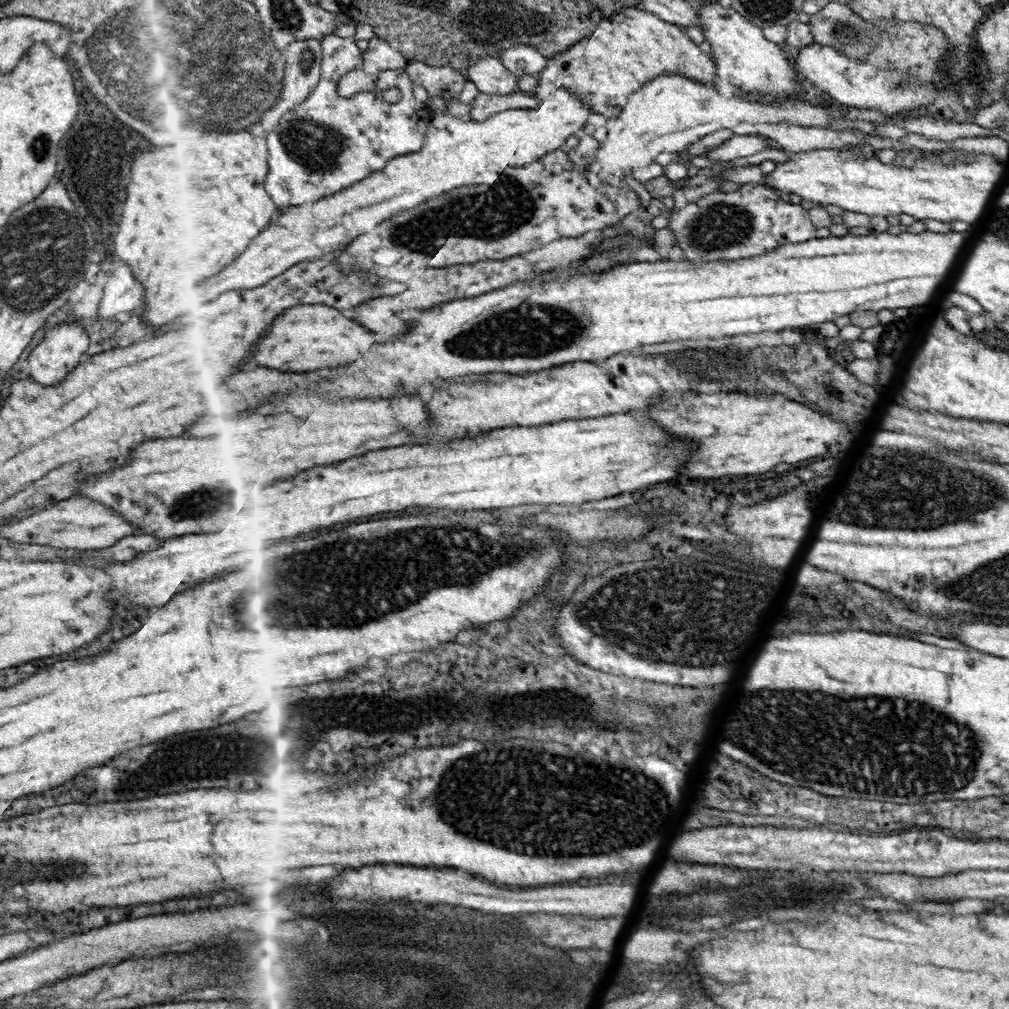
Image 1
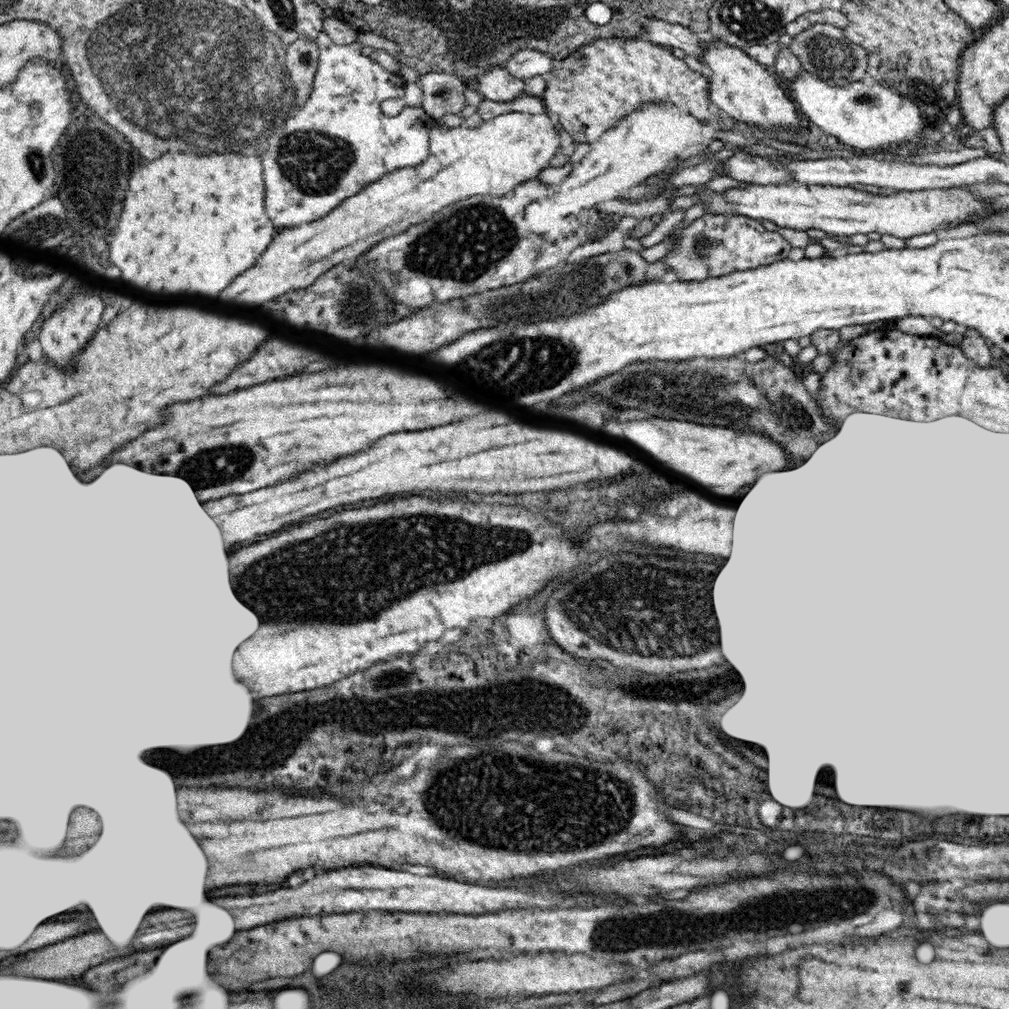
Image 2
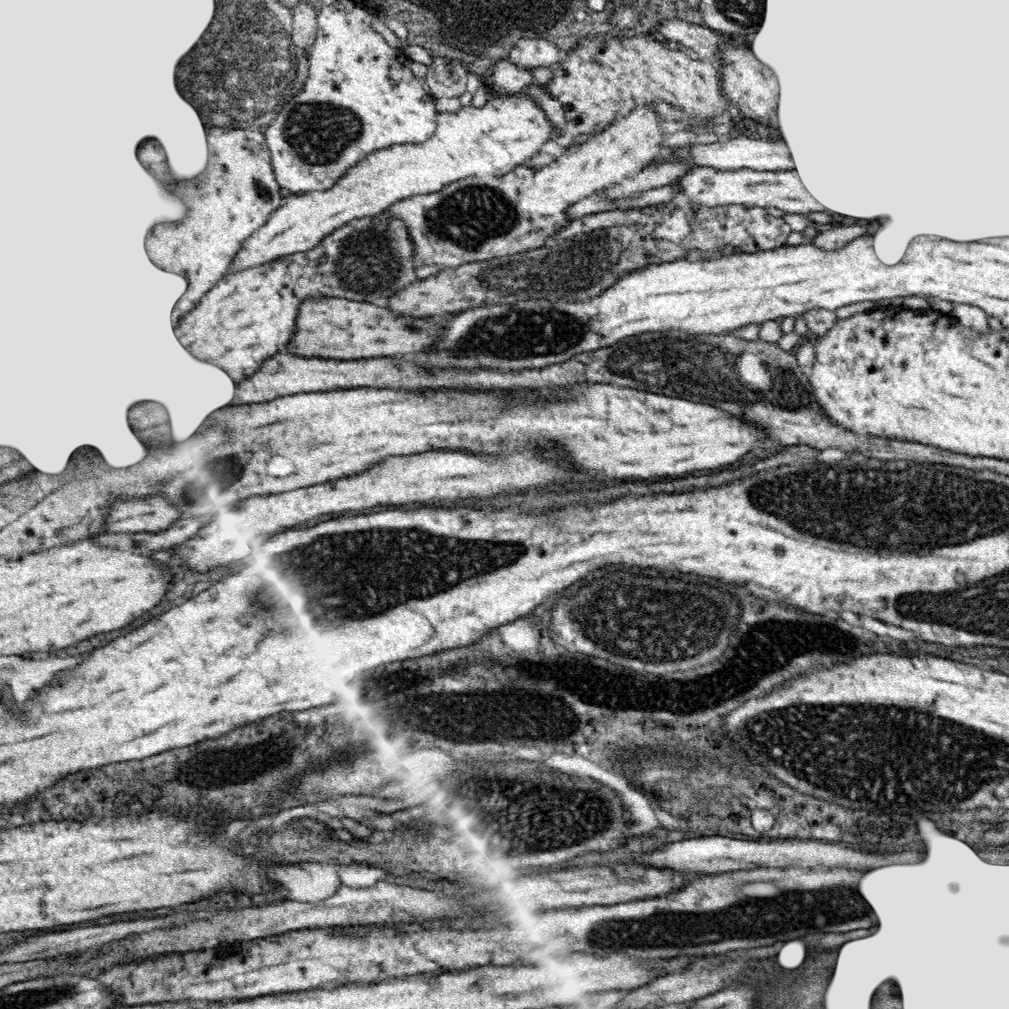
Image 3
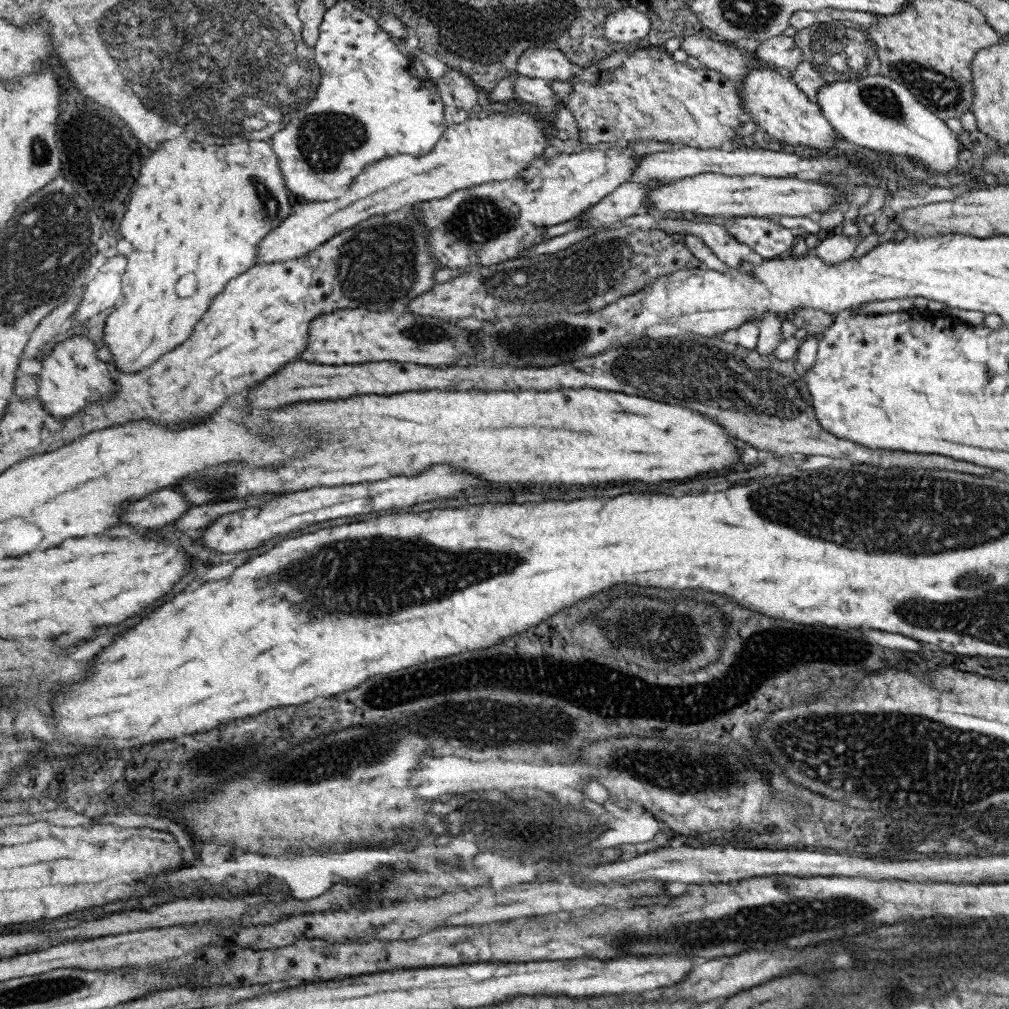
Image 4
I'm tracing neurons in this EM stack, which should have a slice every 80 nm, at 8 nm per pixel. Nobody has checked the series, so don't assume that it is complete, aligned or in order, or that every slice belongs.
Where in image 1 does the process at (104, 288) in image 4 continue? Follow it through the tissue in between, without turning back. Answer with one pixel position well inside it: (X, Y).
(126, 293)

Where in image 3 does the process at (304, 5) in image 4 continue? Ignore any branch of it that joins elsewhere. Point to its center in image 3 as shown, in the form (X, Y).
(306, 17)

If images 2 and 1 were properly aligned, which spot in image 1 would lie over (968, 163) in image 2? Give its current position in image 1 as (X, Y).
(996, 143)

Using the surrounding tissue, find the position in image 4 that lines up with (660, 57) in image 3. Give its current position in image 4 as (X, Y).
(664, 64)

